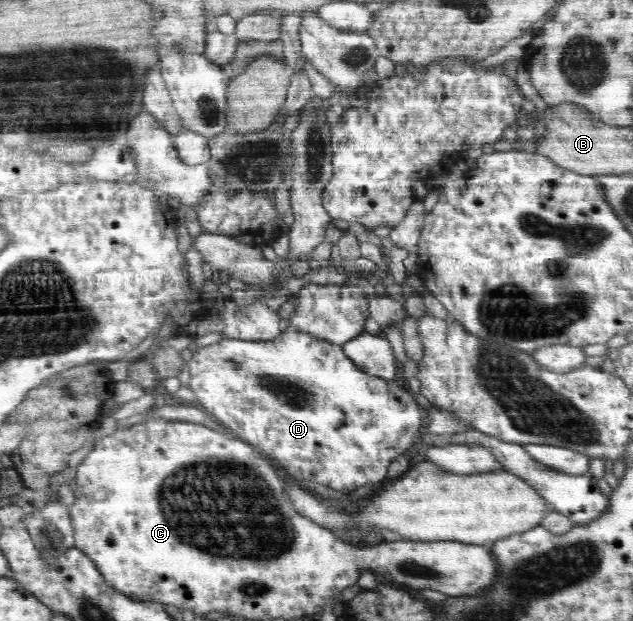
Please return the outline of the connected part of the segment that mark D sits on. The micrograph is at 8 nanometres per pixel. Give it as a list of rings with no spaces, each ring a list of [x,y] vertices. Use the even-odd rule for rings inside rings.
[[[291,326],[271,341],[223,338],[197,349],[189,367],[191,378],[187,386],[195,394],[197,403],[231,430],[236,438],[255,445],[264,457],[270,458],[277,467],[285,469],[297,480],[313,481],[337,491],[353,491],[367,483],[383,481],[391,461],[405,454],[415,441],[422,439],[422,435],[463,433],[466,444],[488,449],[501,469],[523,479],[551,509],[566,515],[573,526],[597,519],[610,504],[610,498],[599,490],[596,480],[588,474],[569,475],[552,470],[533,459],[523,445],[506,443],[474,431],[459,416],[439,406],[431,404],[427,410],[415,400],[414,393],[407,386],[401,387],[396,380],[387,381],[363,373],[346,357],[342,345],[331,344]]]

